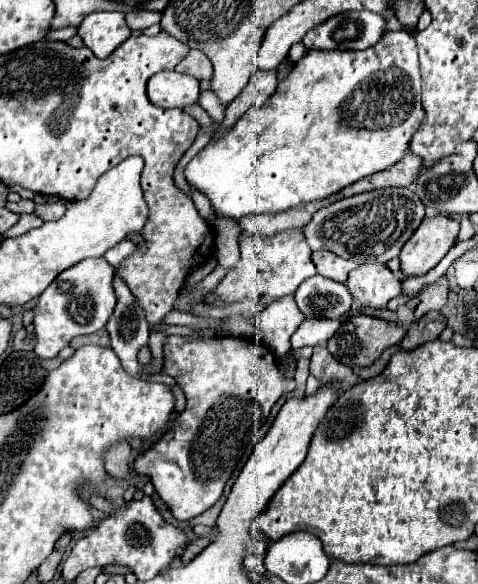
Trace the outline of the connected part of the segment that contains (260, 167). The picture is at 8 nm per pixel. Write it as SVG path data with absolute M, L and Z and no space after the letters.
M387 31L377 45L363 51L305 53L265 105L249 109L223 137L189 161L185 179L211 201L219 219L239 221L255 213L283 213L301 203L329 199L357 179L393 167L409 153L409 143L423 121L415 39L403 31Z

